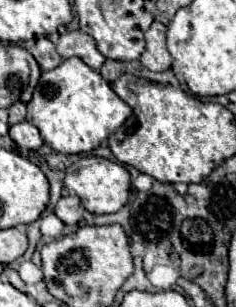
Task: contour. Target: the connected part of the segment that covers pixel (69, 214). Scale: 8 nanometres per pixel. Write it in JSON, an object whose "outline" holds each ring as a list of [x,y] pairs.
{"outline":[[[63,196],[57,206],[55,206],[55,214],[65,222],[65,224],[73,224],[77,226],[83,220],[83,208],[77,196]]]}

